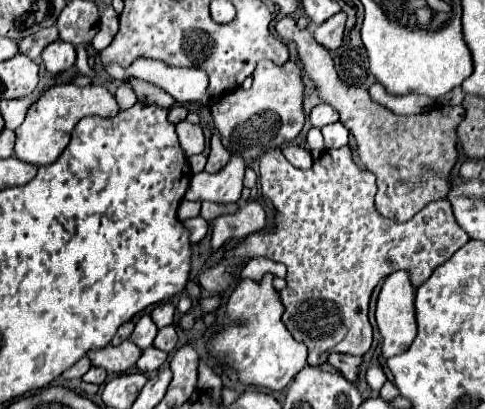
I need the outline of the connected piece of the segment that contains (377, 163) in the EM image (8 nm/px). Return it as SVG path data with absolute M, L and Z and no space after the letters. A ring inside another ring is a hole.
M285 16L275 24L277 34L283 40L295 42L299 48L299 58L303 60L303 72L317 86L321 100L331 104L339 114L341 122L357 140L357 156L361 164L377 174L377 210L395 220L407 222L429 202L447 196L451 184L447 182L451 168L457 162L457 126L465 118L463 106L435 106L427 114L419 116L395 116L381 104L373 102L365 88L345 86L335 72L329 50L321 48L311 32L299 30L295 18ZM399 120L399 126L397 126Z

